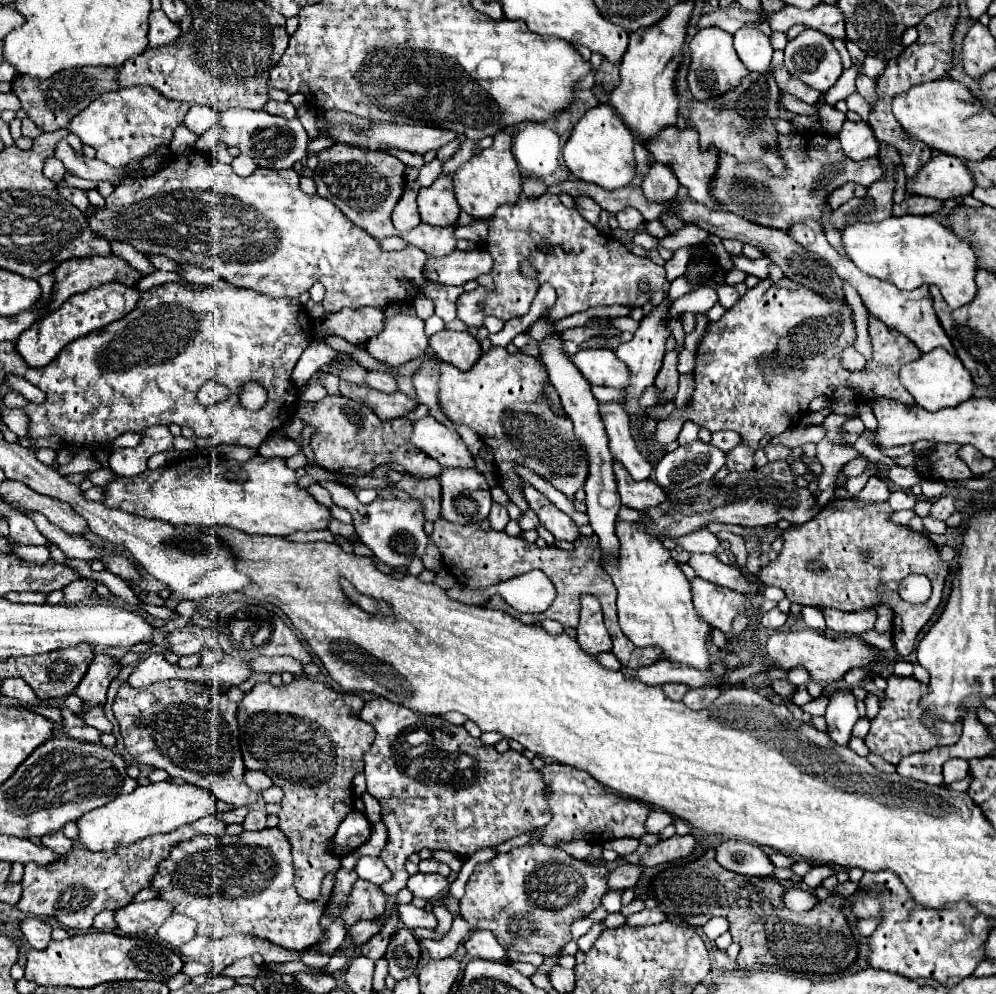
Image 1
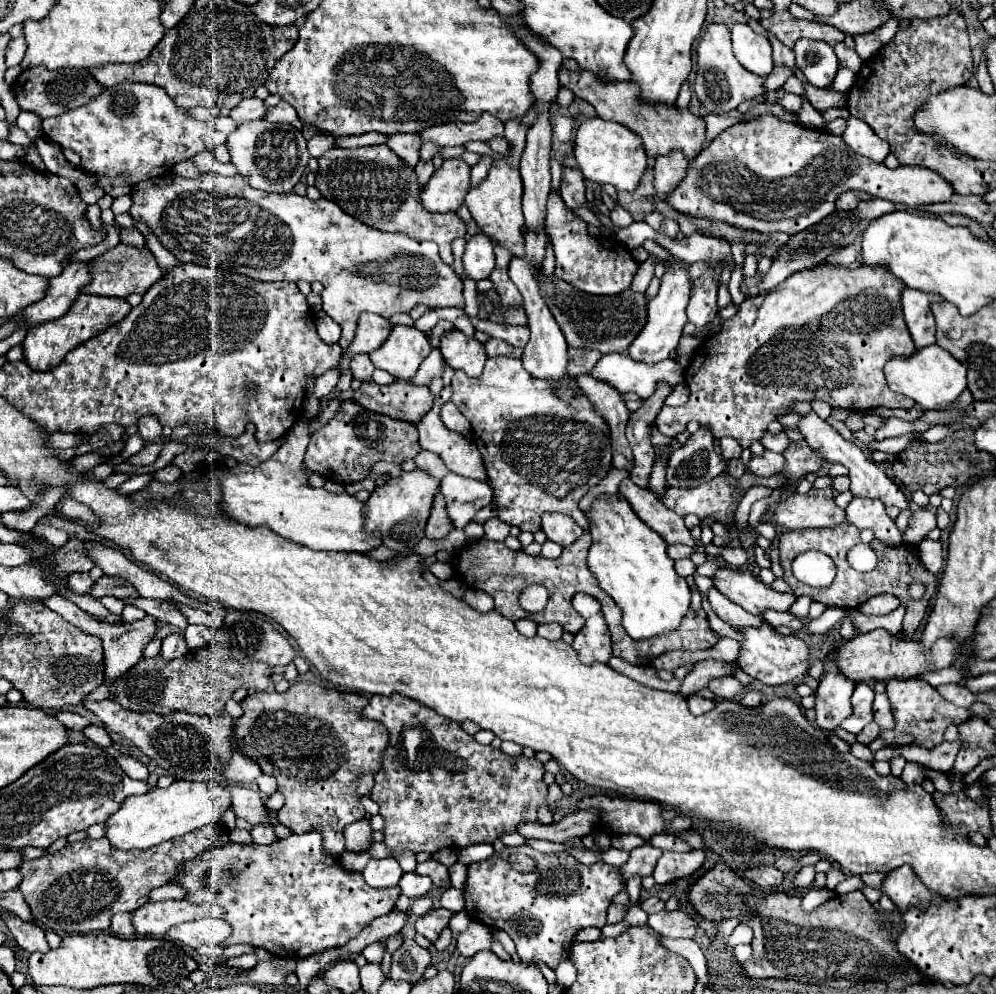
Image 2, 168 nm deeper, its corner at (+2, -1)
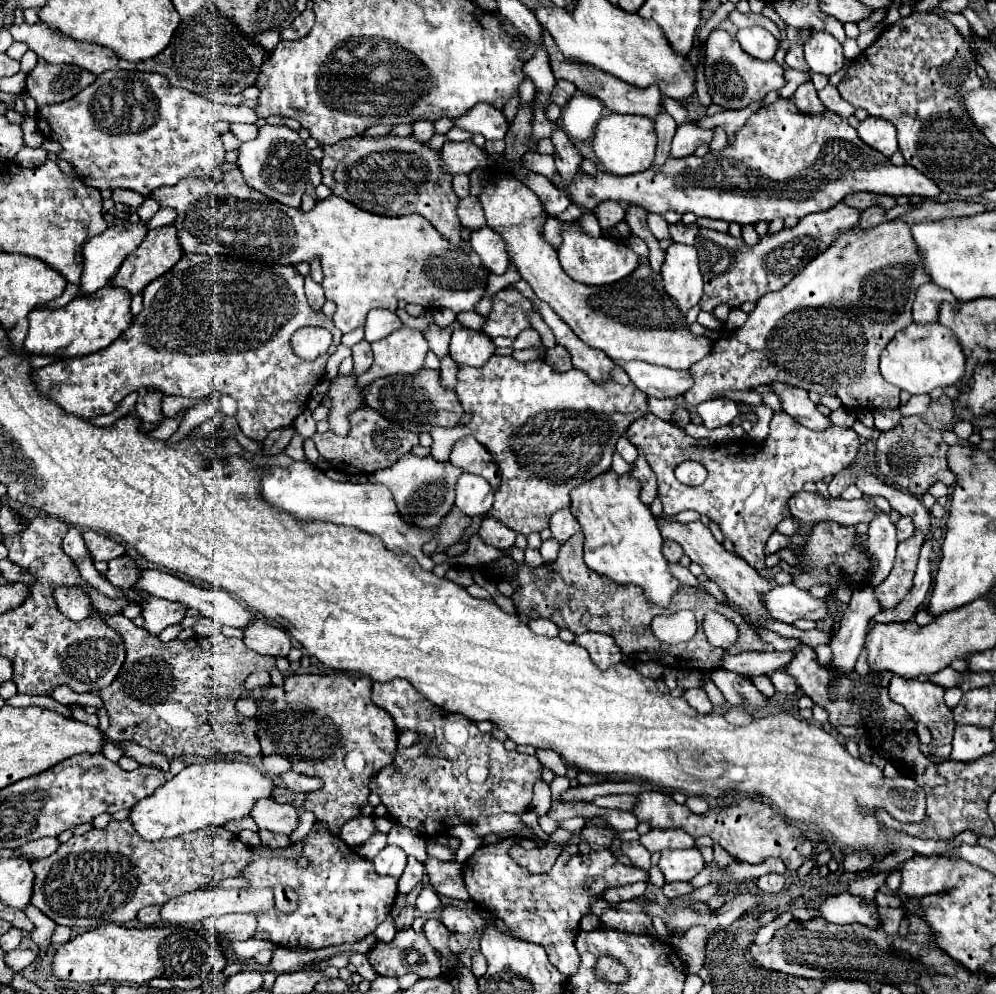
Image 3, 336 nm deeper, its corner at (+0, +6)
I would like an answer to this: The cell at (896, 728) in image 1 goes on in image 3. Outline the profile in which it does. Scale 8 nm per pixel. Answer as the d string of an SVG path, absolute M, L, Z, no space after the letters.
M892 676L890 698L902 704L914 722L922 722L932 732L932 744L942 746L952 742L952 732L956 720L952 718L952 708L944 702L944 688L922 678L902 678Z

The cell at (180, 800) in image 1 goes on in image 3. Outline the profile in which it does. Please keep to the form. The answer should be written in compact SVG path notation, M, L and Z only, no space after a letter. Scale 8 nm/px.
M206 762L186 766L180 774L166 780L156 794L132 806L128 820L144 840L176 838L206 826L224 826L228 820L248 816L258 798L268 798L274 782L250 762Z

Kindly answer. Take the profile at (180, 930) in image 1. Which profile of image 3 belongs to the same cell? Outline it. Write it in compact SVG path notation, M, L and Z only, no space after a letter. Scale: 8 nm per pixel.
M226 914L220 918L202 920L202 926L210 932L218 932L228 940L248 940L254 936L256 930L256 916L254 914Z

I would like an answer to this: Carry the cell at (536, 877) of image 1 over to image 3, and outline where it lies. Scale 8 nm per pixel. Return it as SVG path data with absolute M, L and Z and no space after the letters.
M504 838L498 844L480 846L464 862L466 890L472 902L480 910L486 910L494 918L502 920L514 938L540 944L546 950L550 962L564 976L572 976L580 964L578 952L574 948L580 918L590 914L592 904L600 900L608 888L634 884L638 880L646 882L648 872L622 864L610 850L590 850L588 854L560 852L550 874L530 874L508 856L512 844L516 844L514 838Z

